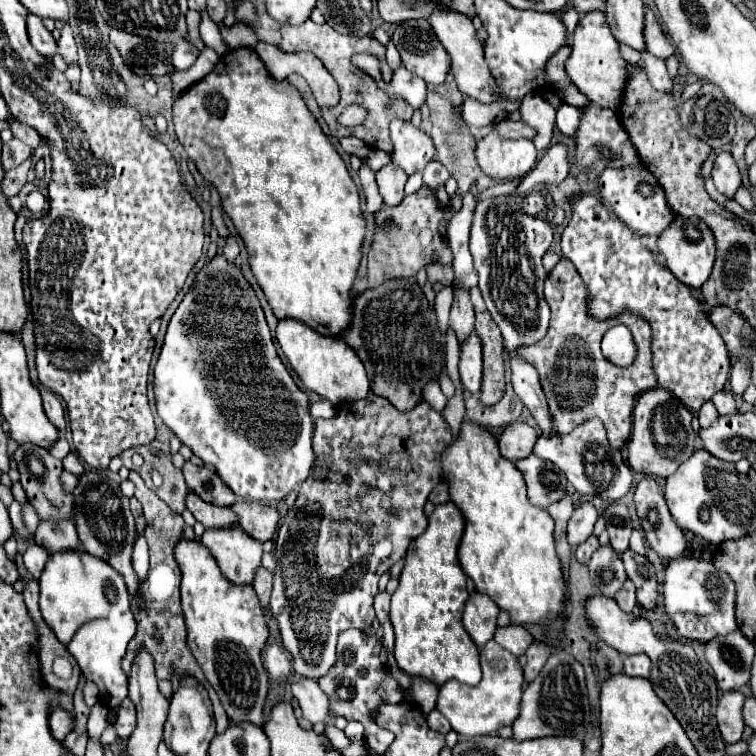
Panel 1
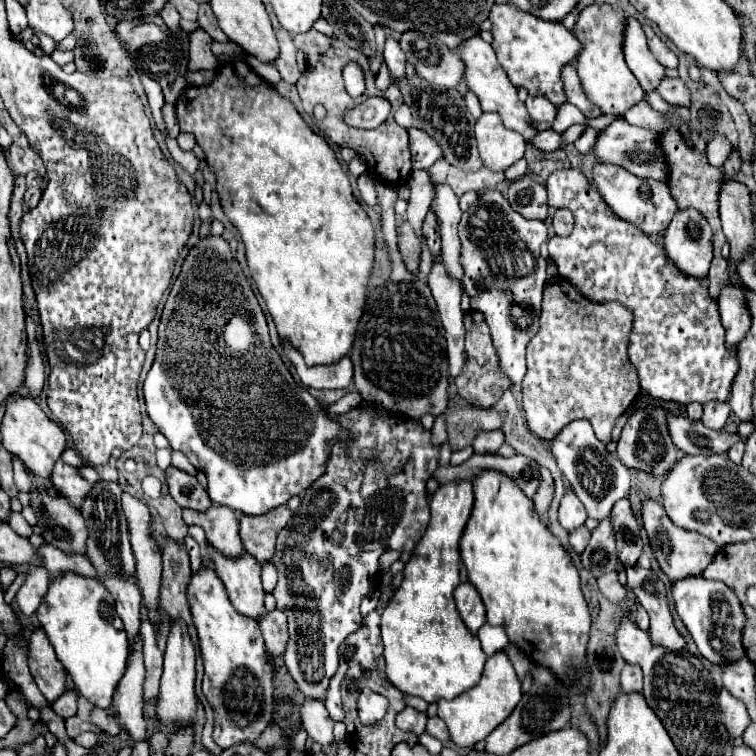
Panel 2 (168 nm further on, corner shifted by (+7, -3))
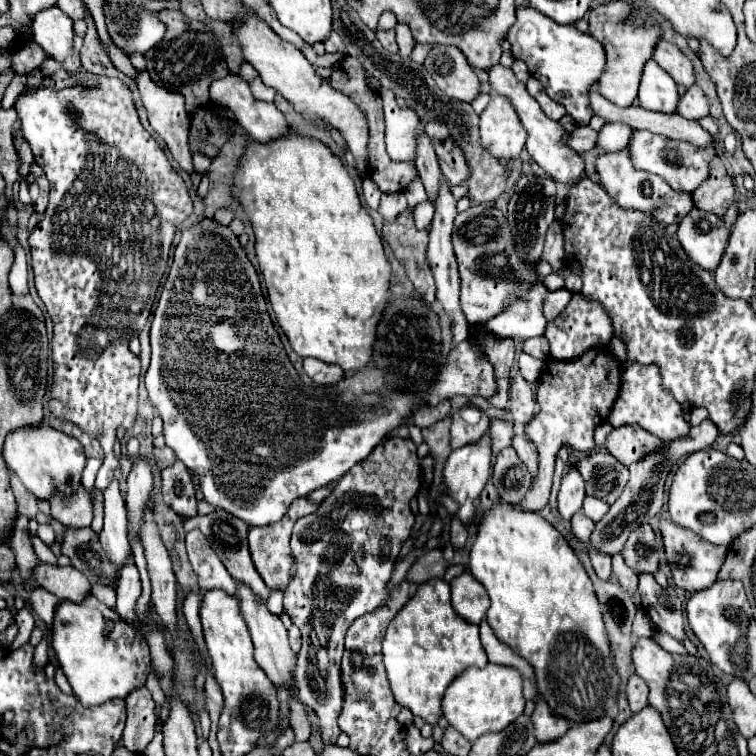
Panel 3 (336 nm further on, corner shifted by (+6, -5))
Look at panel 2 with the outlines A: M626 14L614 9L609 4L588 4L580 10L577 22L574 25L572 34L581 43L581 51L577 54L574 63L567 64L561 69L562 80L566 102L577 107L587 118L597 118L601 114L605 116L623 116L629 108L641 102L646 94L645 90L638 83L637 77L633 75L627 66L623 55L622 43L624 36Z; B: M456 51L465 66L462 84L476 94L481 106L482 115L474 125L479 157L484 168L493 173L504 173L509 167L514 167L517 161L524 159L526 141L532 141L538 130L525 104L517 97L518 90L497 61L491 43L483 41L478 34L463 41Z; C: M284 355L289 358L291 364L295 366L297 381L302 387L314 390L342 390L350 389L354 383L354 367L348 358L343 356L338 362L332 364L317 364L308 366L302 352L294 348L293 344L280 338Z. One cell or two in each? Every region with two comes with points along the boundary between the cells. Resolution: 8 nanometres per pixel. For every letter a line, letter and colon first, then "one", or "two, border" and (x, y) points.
A: two, border (574, 62), (575, 71), (583, 93), (602, 113)
B: two, border (482, 113), (495, 112), (506, 127), (517, 131), (525, 141)
C: one

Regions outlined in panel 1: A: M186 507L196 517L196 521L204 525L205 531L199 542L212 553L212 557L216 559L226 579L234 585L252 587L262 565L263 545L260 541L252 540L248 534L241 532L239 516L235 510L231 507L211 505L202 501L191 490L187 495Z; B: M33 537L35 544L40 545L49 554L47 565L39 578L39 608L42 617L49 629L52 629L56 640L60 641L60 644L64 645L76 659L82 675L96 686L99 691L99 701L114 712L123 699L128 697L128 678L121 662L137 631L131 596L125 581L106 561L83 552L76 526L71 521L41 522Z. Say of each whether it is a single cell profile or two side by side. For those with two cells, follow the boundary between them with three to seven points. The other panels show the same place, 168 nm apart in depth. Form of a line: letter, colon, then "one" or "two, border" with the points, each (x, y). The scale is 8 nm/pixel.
A: two, border (238, 526), (221, 528), (205, 529)
B: two, border (81, 549), (53, 552), (49, 556)

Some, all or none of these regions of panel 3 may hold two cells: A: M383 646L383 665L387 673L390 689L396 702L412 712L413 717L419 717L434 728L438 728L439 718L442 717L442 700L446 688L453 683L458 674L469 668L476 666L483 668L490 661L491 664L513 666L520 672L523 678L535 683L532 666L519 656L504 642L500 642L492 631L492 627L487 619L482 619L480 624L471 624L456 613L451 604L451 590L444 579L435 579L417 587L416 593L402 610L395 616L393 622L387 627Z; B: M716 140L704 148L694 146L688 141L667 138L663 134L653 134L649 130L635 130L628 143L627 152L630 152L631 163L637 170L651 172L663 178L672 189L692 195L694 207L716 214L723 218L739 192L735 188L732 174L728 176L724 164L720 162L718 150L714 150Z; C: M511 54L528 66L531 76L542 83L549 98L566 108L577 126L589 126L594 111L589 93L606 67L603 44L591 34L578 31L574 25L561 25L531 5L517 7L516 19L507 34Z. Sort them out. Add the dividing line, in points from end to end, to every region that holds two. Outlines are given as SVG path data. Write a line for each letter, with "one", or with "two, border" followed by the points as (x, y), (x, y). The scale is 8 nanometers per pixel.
A: two, border (478, 625), (478, 635), (488, 661)
B: two, border (718, 154), (711, 160), (709, 175), (692, 194)
C: one

